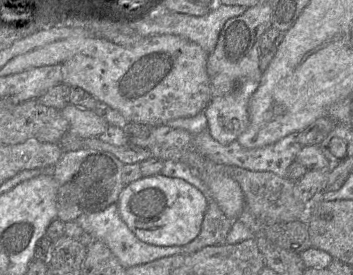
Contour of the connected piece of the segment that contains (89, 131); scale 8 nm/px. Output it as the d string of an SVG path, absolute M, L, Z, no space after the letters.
M67 104L60 112L69 122L69 132L82 139L98 137L109 126L107 121L93 110Z

